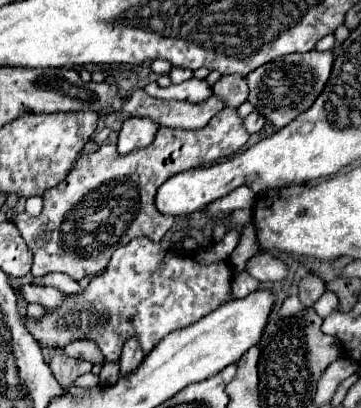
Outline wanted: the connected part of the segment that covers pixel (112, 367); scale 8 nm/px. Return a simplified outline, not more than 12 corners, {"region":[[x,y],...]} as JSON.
{"region":[[105,362],[100,384],[109,386],[120,378],[120,362]]}

